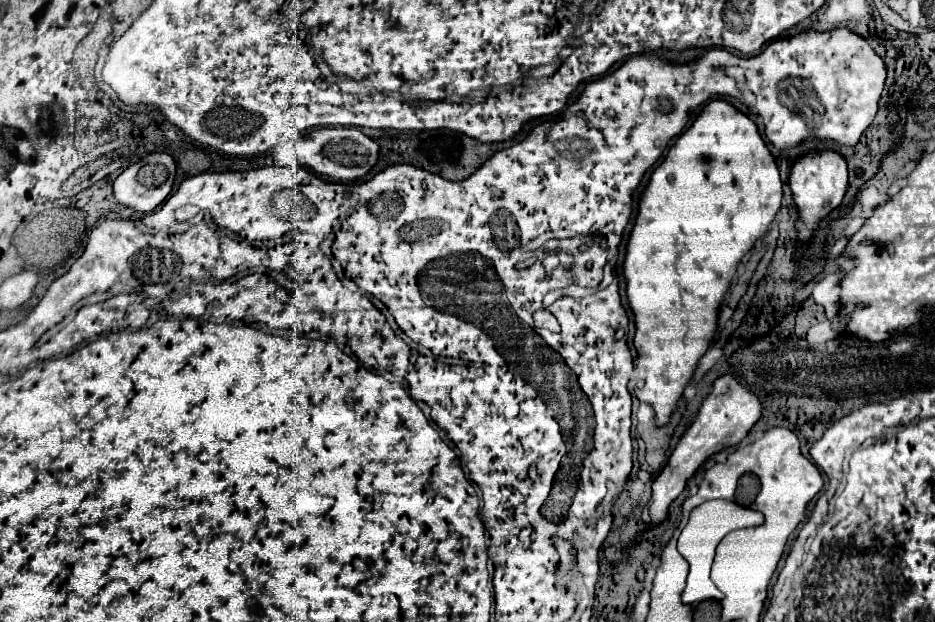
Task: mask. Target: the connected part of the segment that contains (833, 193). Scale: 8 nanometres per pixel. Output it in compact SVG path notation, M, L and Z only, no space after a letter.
M832 148L810 150L808 154L800 156L790 166L788 184L794 194L794 202L800 210L800 220L796 222L798 238L800 238L800 242L806 242L812 236L812 230L818 226L818 220L824 218L826 214L830 214L834 208L838 208L844 194L846 194L846 186L848 186L846 160L840 152L834 152Z

